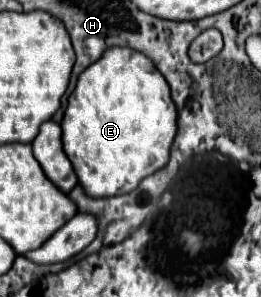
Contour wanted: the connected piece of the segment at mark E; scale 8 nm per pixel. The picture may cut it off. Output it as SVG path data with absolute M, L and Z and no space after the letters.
M108 47L102 57L82 73L76 89L68 97L68 107L62 119L64 151L74 165L80 185L90 197L130 193L144 177L160 171L170 159L170 147L176 131L178 109L174 107L164 75L144 53L130 47Z

